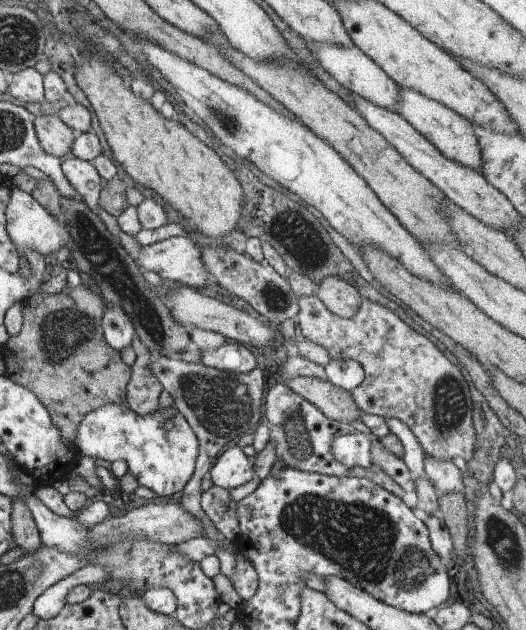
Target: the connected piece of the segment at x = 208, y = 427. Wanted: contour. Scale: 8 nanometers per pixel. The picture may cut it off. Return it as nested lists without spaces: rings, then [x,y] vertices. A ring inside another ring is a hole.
[[[152,354],[152,356],[152,371],[163,388],[173,397],[173,406],[187,419],[200,444],[193,476],[182,491],[180,503],[184,504],[186,511],[193,513],[202,522],[204,526],[202,536],[220,542],[220,548],[216,550],[220,560],[220,572],[231,580],[236,571],[237,556],[232,553],[233,546],[218,532],[210,518],[202,511],[201,479],[213,468],[227,442],[237,441],[242,435],[252,432],[263,422],[265,414],[263,374],[258,367],[243,375],[231,374],[215,367],[205,366],[203,363],[190,363],[177,357],[161,357],[160,354],[157,356]]]

